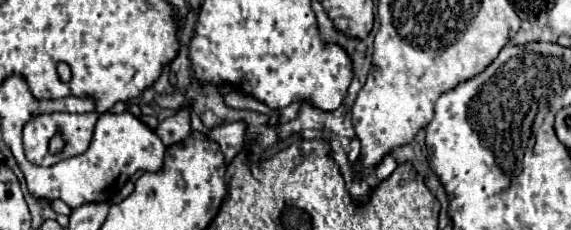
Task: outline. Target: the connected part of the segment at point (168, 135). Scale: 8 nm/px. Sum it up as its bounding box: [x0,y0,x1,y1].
[156,111,192,147]

